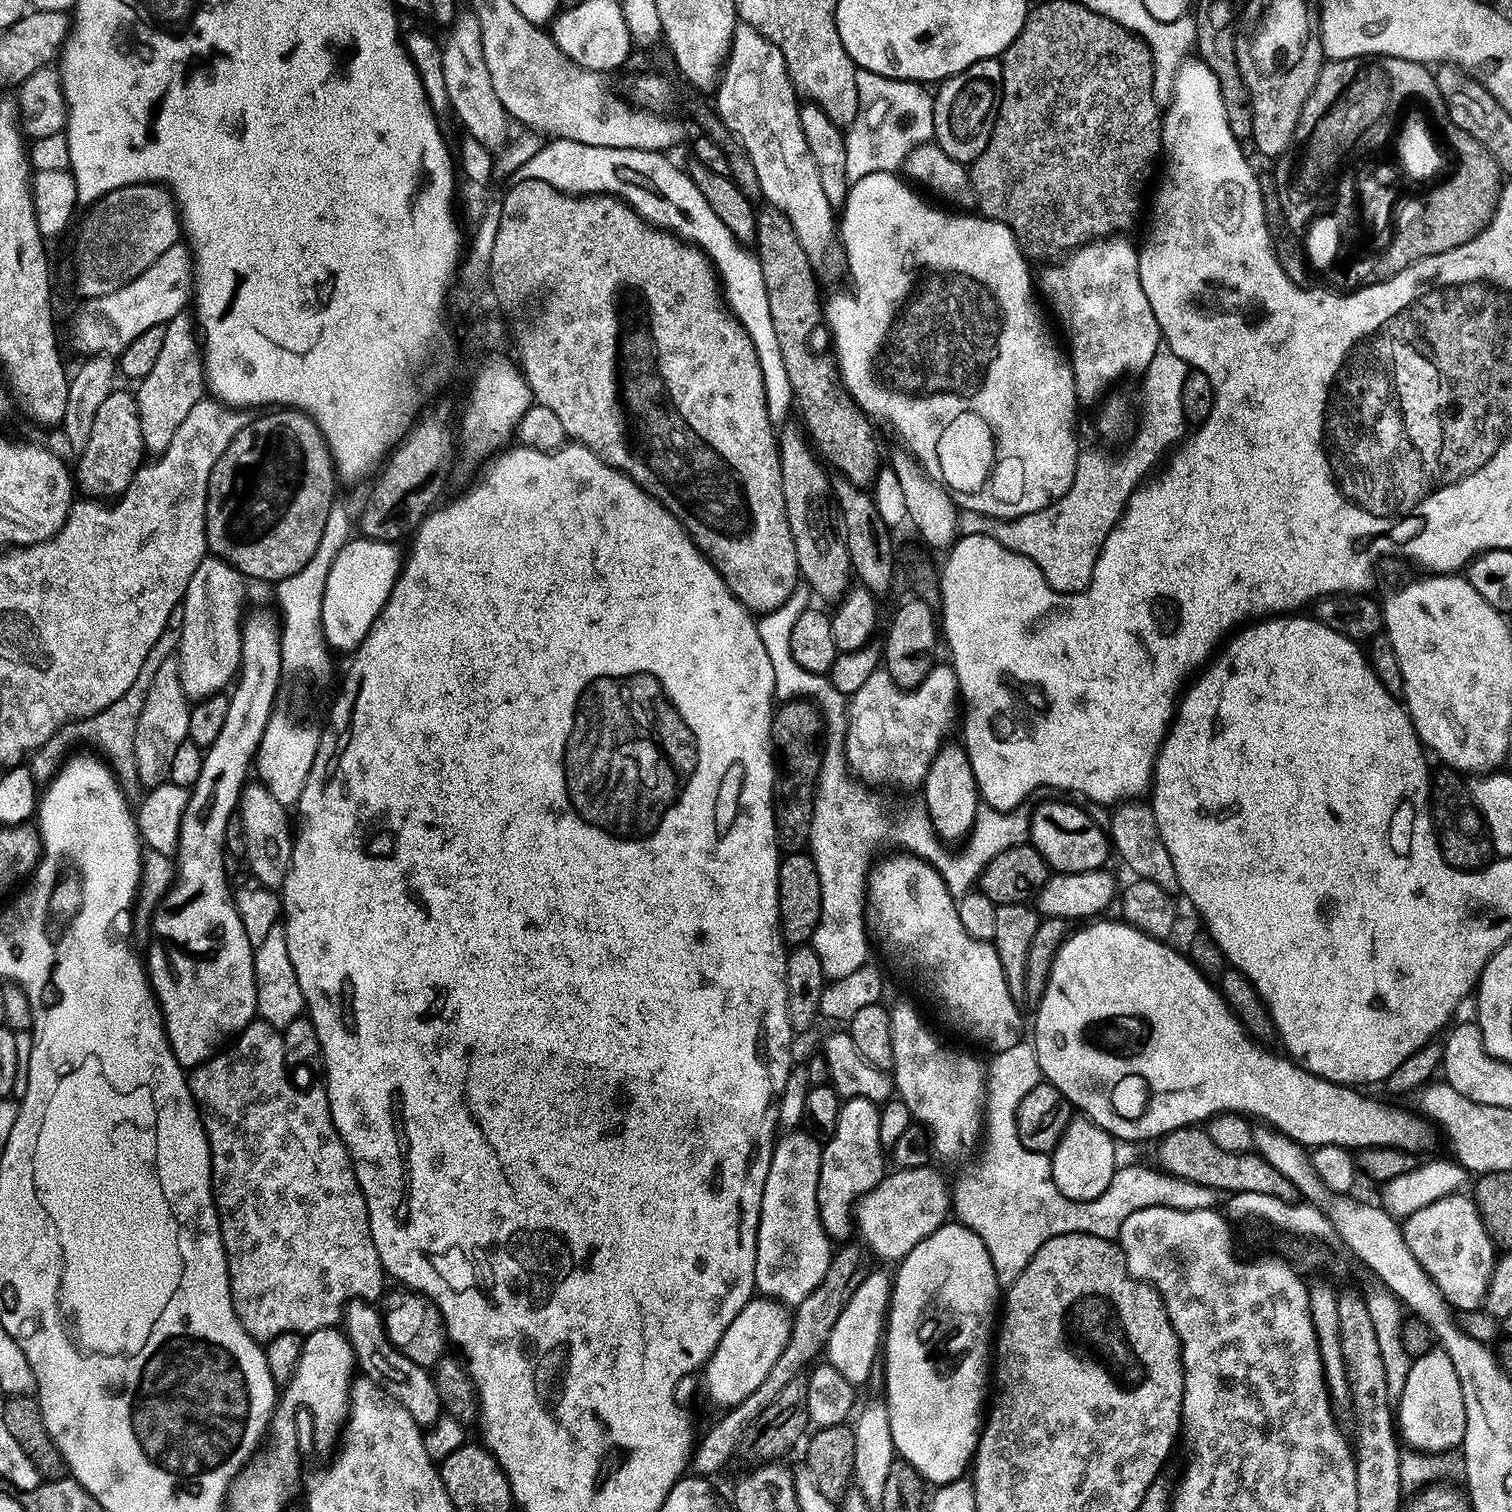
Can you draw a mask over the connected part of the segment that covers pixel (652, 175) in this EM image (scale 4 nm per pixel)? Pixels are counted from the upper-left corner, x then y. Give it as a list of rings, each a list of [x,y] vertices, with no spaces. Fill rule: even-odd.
[[[552,138],[545,148],[540,148],[524,165],[518,173],[519,179],[537,180],[554,186],[559,192],[590,196],[593,194],[607,194],[617,197],[632,207],[638,215],[644,217],[649,224],[660,230],[667,230],[680,239],[696,245],[705,256],[712,261],[721,282],[722,294],[729,311],[743,326],[744,332],[750,337],[759,358],[759,368],[762,370],[763,390],[766,394],[767,417],[774,424],[785,423],[793,407],[794,397],[790,386],[789,376],[786,374],[786,364],[782,361],[782,352],[778,347],[778,336],[774,331],[774,324],[770,317],[770,304],[767,301],[766,286],[762,277],[761,262],[755,253],[745,245],[737,242],[732,233],[718,214],[710,210],[710,202],[702,198],[698,186],[694,186],[687,171],[675,168],[667,160],[664,152],[644,152],[642,149],[608,149],[602,146],[583,145],[582,142]]]

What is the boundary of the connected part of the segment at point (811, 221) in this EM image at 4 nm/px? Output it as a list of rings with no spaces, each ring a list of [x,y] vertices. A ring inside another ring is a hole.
[[[737,23],[732,49],[728,51],[714,95],[716,114],[750,158],[754,174],[758,174],[760,196],[790,218],[790,226],[794,226],[794,234],[798,234],[798,242],[802,242],[812,267],[820,274],[827,268],[843,269],[844,257],[836,245],[838,216],[832,204],[826,202],[814,154],[806,146],[800,121],[801,101],[786,70],[782,50],[749,24]]]

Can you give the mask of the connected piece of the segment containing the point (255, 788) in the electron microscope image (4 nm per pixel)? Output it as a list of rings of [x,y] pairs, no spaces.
[[[260,782],[245,783],[240,794],[238,817],[241,830],[244,833],[246,850],[243,859],[248,862],[248,868],[257,885],[266,889],[276,890],[283,885],[288,876],[288,867],[292,864],[292,846],[294,843],[293,829],[288,829],[289,809],[279,804],[270,790]]]

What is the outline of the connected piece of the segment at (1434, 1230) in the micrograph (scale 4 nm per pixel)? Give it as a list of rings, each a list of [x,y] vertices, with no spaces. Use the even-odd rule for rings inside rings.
[[[1464,1194],[1440,1197],[1410,1214],[1403,1221],[1402,1231],[1410,1254],[1453,1309],[1472,1312],[1485,1303],[1498,1252],[1484,1229],[1475,1199],[1467,1200]]]

